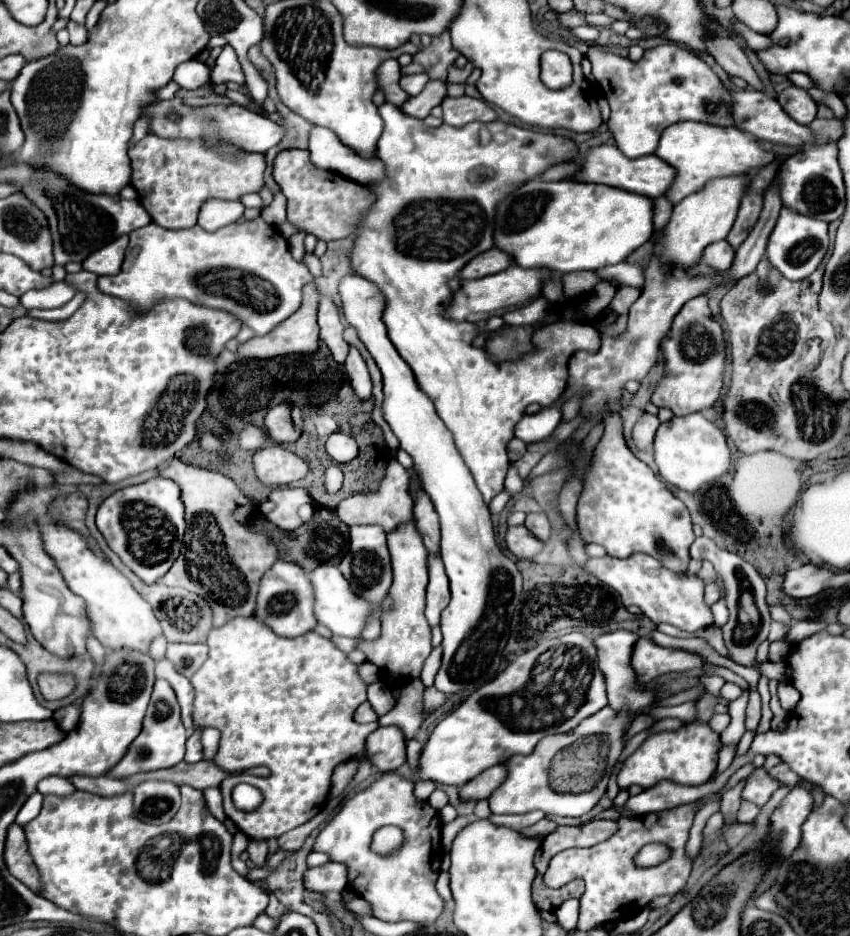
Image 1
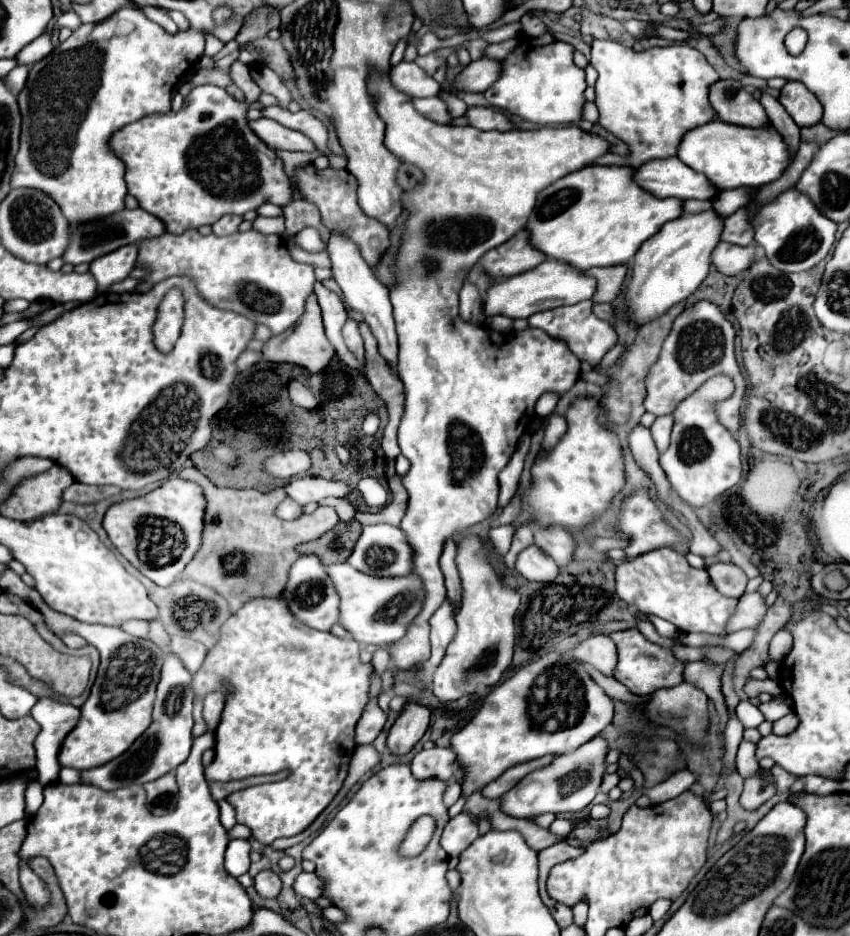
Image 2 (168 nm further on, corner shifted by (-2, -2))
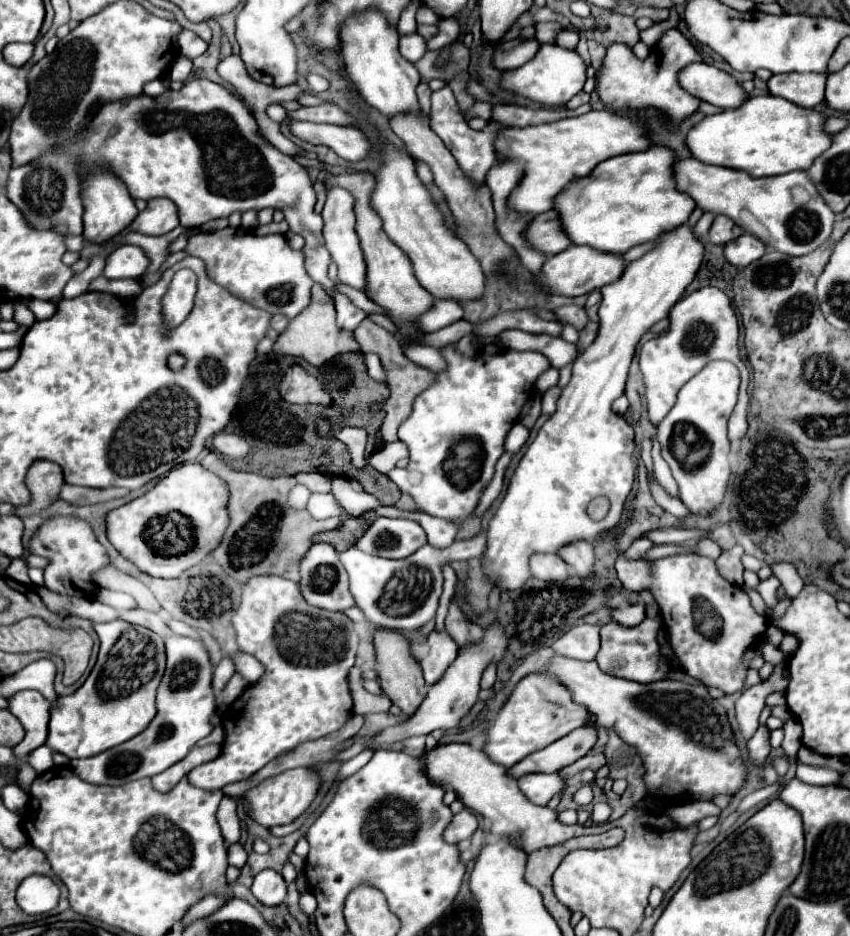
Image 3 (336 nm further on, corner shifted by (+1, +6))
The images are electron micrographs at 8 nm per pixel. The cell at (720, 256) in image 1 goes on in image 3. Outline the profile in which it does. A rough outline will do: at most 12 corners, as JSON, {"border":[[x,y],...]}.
{"border":[[746,233],[724,245],[734,267],[760,259],[766,245]]}

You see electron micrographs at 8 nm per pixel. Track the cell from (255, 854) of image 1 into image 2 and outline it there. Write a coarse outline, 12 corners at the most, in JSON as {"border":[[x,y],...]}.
{"border":[[265,869],[255,877],[255,889],[263,899],[281,893],[281,879]]}

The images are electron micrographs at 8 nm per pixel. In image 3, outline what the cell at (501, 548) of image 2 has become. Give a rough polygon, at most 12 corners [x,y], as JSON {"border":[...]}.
{"border":[[486,533],[400,561],[350,547],[340,561],[376,629],[436,613],[440,567],[482,557]]}

